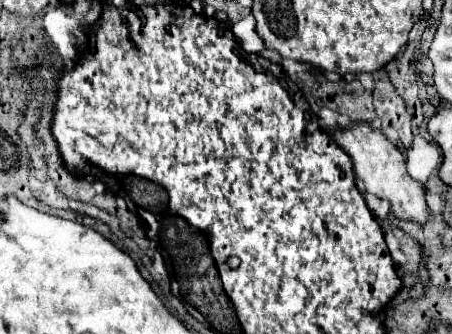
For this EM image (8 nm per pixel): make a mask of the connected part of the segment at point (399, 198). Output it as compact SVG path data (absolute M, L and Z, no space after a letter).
M357 121L343 131L335 131L333 139L353 159L355 175L365 183L365 189L371 191L375 197L389 201L391 205L389 213L393 217L401 221L415 221L415 223L425 223L429 219L429 209L425 203L425 187L419 181L409 177L409 173L405 171L403 153L397 149L395 143L391 143L381 133L381 129L373 127L371 123Z

